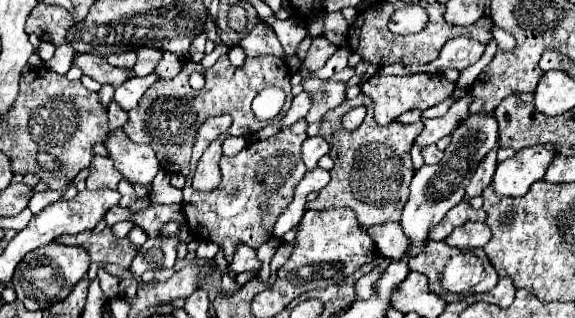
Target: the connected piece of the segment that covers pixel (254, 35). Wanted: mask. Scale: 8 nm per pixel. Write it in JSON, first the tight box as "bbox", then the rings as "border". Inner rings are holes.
{"bbox":[239,23,299,67],"border":[[[259,23],[251,33],[247,33],[241,41],[239,47],[249,55],[249,57],[259,57],[259,55],[277,55],[281,57],[287,65],[291,67],[299,67],[299,59],[297,57],[285,57],[281,43],[275,35],[275,31],[271,27],[267,27],[265,23]]]}

